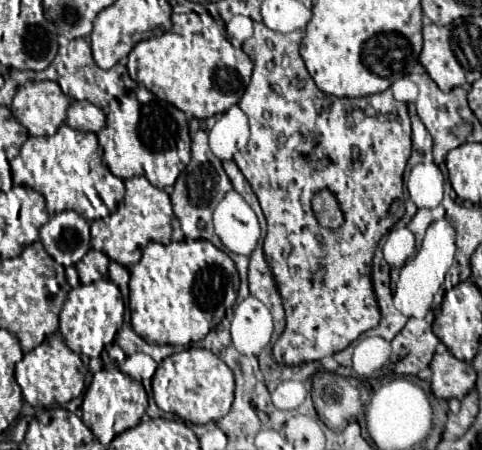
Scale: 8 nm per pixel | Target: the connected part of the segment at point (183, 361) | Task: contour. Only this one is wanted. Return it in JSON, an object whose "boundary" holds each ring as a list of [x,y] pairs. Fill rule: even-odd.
{"boundary":[[[189,347],[163,359],[152,378],[153,399],[159,409],[179,415],[189,423],[217,421],[229,413],[233,403],[233,371],[209,349]]]}

